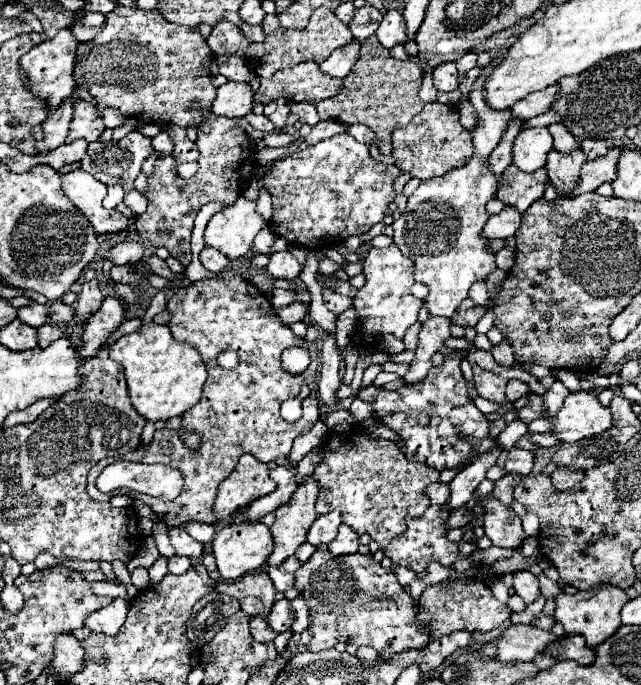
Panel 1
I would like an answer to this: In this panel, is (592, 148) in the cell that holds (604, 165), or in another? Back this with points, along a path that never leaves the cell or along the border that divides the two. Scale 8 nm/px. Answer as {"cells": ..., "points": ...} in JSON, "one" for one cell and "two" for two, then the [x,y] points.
{"cells":"two","points":[[587,161],[597,159],[599,156],[605,156],[607,152],[610,152],[613,148],[616,147]]}

